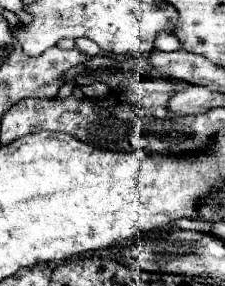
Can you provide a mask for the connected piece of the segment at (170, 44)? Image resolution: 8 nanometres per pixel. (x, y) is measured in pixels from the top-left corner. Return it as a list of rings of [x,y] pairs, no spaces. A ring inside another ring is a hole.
[[[161,30],[155,39],[154,48],[164,52],[172,52],[175,49],[182,49],[182,45],[178,44],[178,39],[173,34]]]

